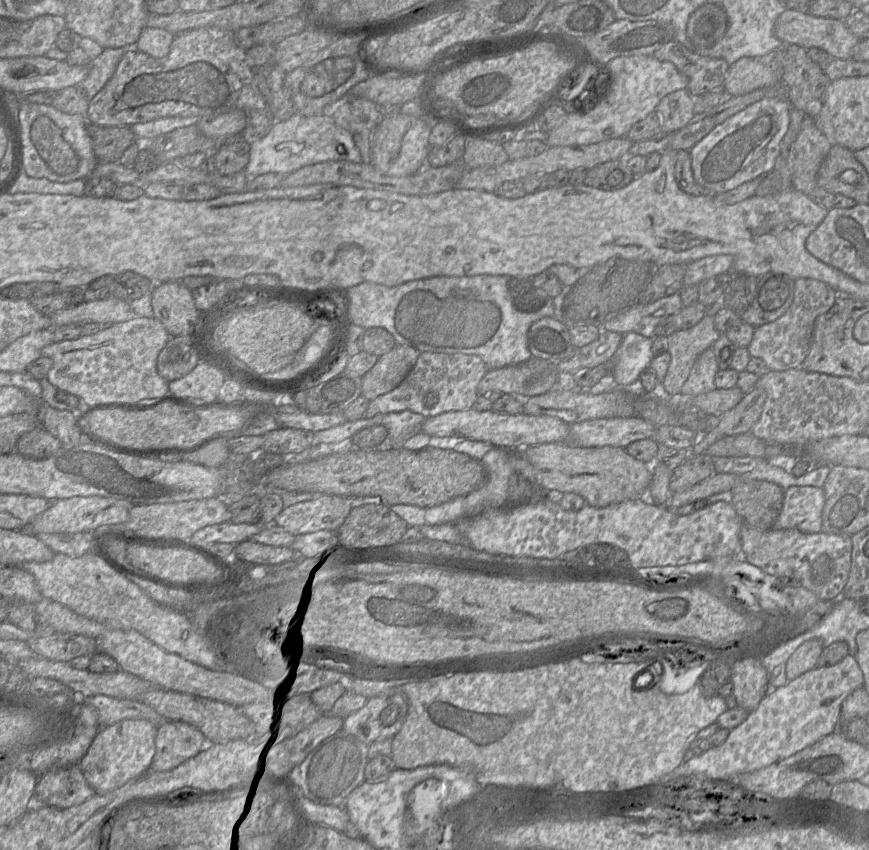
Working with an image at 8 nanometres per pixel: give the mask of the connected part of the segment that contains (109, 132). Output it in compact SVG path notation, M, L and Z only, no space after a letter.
M88 123L87 131L99 161L118 162L123 152L136 141L128 126L104 127Z

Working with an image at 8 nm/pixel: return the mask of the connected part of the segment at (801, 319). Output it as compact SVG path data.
M798 278L794 282L794 286L794 299L788 310L775 321L755 327L753 339L747 346L750 355L764 360L768 368L772 371L801 368L810 350L816 318L820 314L829 311L839 296L837 291L830 285L813 278Z

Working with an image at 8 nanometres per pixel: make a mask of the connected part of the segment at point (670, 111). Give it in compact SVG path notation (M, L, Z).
M687 89L666 95L656 107L662 119L662 131L674 132L686 126L695 116L694 104L695 98Z

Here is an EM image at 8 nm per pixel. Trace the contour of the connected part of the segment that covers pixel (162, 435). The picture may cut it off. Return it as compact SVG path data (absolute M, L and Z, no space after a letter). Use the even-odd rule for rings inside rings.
M166 401L142 412L95 410L83 416L79 425L93 438L116 446L137 450L179 450L189 448L215 433L237 428L244 418L245 413L237 409L190 409Z

